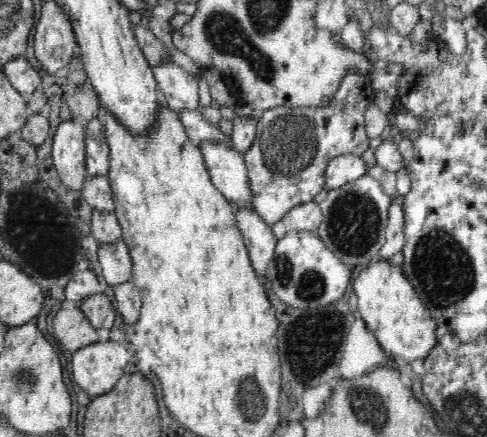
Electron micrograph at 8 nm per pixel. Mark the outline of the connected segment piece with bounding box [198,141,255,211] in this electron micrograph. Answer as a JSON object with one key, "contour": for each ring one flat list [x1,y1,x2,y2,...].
{"contour":[[202,141,198,147,203,154,211,181,233,208,248,207,255,211,251,203,252,195,244,154,224,143,212,141]]}

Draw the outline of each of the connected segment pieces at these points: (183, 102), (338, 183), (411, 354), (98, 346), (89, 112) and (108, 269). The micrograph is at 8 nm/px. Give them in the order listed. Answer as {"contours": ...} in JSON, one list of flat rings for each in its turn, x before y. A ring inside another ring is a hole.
{"contours":[[[172,59,153,68,161,102,166,108,177,113,179,110,194,110,199,105,198,80,186,72]],[[352,154,341,155,333,158,327,164,324,173,325,186,328,190,334,190,351,183,366,173,366,163,362,157]],[[383,259,369,263,354,280,354,292,358,297,357,310,360,311,361,319,388,354,400,356,406,363,424,361,431,356,441,328,424,306,401,266]],[[117,341,89,343,72,353,73,379,90,397,106,394,127,373,131,354]],[[89,81,77,86,74,94,67,95,65,99,73,120,86,123,90,119,100,117,100,112,102,112,101,100]],[[120,237,113,243,104,243,97,251,103,276,113,288,132,278,132,257,126,241]]]}

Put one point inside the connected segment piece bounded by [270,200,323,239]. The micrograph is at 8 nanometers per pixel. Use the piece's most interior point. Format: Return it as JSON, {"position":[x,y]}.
{"position":[307,217]}

